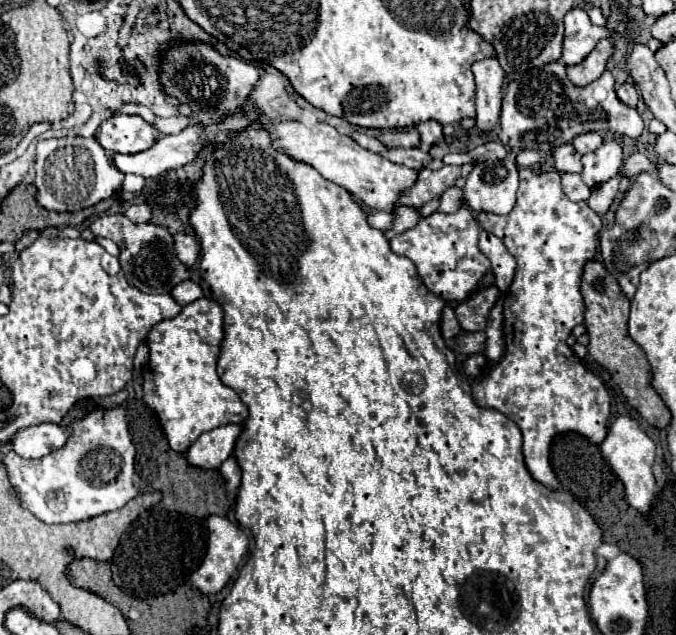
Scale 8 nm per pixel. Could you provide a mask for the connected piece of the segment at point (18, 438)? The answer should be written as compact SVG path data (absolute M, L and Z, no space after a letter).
M40 423L18 429L10 441L10 447L24 459L38 459L54 449L60 449L68 441L68 427L56 423Z

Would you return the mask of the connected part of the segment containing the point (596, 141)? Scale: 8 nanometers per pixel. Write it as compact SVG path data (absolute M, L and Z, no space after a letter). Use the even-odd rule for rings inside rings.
M582 133L582 135L578 135L574 141L572 141L572 145L576 147L576 151L580 153L580 155L584 155L584 153L590 153L592 149L598 149L600 145L604 143L604 139L600 137L600 133Z

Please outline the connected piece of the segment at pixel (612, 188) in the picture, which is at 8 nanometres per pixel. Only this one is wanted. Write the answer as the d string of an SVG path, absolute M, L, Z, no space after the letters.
M618 171L618 175L614 175L610 181L598 185L592 189L592 195L588 199L588 205L598 213L598 215L604 215L610 207L610 203L614 201L616 193L618 193L618 185L620 185L620 179L622 179L622 171Z

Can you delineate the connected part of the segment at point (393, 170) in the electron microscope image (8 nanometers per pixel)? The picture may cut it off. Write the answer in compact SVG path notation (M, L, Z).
M284 121L284 123L278 123L270 135L272 135L276 149L284 151L286 155L290 155L296 161L304 161L304 163L316 167L316 171L320 171L320 175L324 175L328 181L348 189L358 201L364 201L364 205L368 205L372 211L394 213L394 225L392 225L392 229L388 229L384 233L388 239L412 229L422 219L420 209L396 205L400 195L416 183L418 169L410 169L410 167L392 163L386 157L382 157L380 153L360 147L352 137L338 133L328 123L316 123L312 127L306 127L298 121Z

